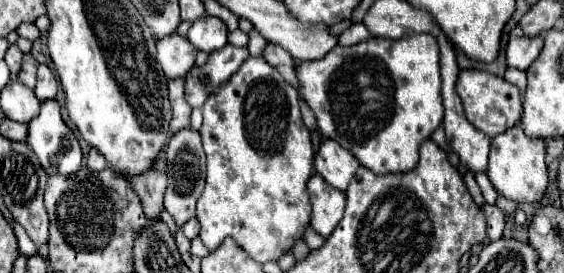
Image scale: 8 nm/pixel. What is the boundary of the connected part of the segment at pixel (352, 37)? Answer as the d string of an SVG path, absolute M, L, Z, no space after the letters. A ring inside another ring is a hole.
M356 23L356 25L352 25L350 29L346 29L346 31L338 37L338 45L350 47L350 45L356 45L356 43L360 43L360 41L366 41L368 37L370 37L370 33L364 29L364 25L362 25L362 23Z

